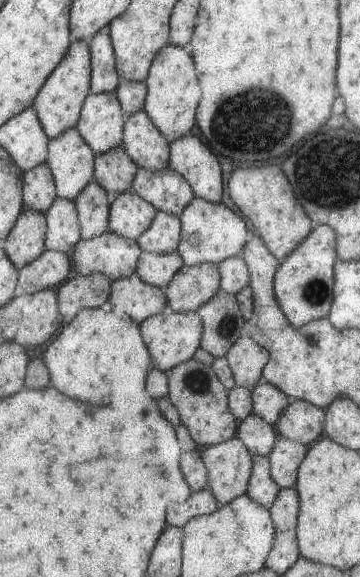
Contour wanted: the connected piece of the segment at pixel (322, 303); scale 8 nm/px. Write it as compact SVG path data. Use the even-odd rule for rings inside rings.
M319 225L303 238L301 244L279 261L273 276L273 292L279 309L293 328L300 328L313 320L327 319L331 307L332 267L335 258L333 228Z

